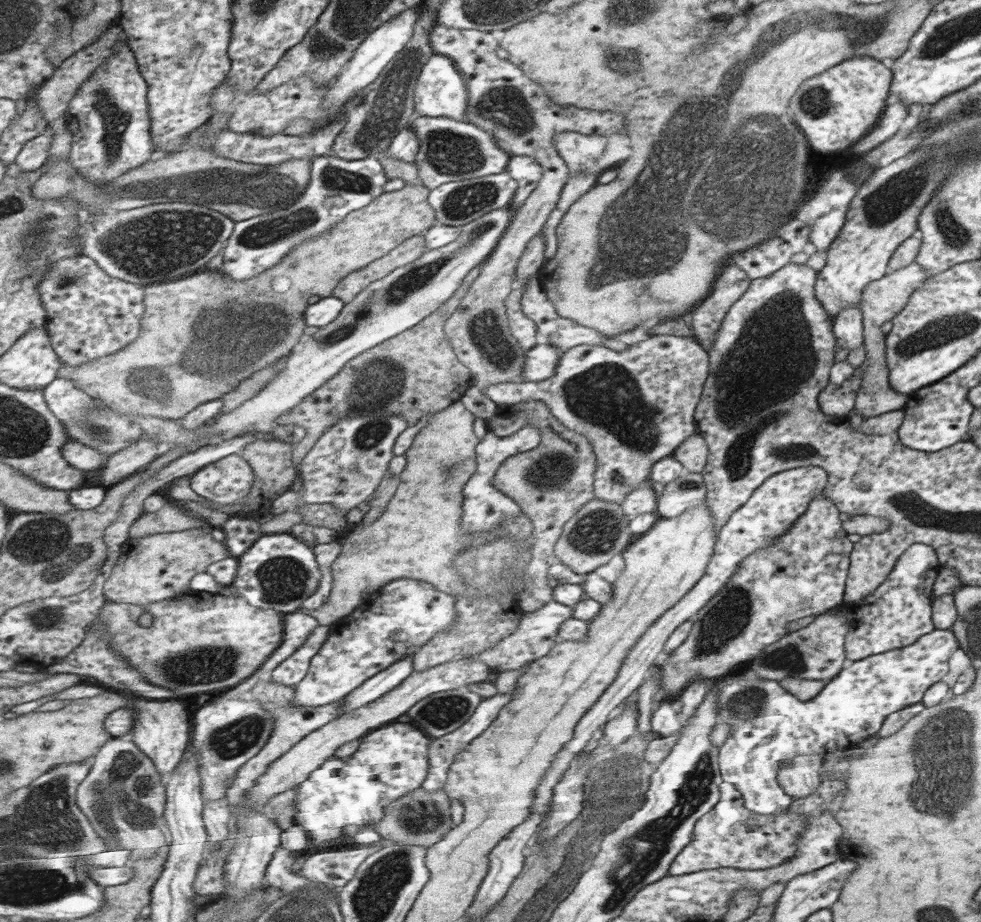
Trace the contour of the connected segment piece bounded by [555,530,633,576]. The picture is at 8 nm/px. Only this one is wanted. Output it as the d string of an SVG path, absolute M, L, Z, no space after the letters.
M623 530L609 550L599 552L599 554L585 554L585 552L581 552L581 550L573 548L573 546L567 542L565 534L561 534L559 542L555 544L555 558L557 558L561 564L569 566L575 574L581 574L581 576L583 576L583 574L595 572L595 568L607 564L615 554L621 554L621 552L629 546L631 536L633 536L633 534L627 534L627 532Z

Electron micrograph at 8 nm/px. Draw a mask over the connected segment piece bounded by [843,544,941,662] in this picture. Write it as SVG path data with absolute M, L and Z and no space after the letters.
M911 544L899 556L895 568L891 570L889 578L867 598L863 598L857 604L843 604L843 616L847 618L847 640L845 640L845 656L847 662L857 662L875 654L891 652L895 648L911 646L919 638L933 632L931 620L929 620L929 596L931 596L931 584L937 568L941 562L935 558L935 550L927 544Z

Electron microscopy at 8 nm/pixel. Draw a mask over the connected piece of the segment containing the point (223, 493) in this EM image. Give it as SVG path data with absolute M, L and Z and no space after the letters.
M239 456L223 458L191 478L191 488L205 500L225 506L243 502L255 488L255 470Z

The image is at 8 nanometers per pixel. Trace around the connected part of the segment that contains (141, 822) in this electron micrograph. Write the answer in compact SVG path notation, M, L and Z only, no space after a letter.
M127 734L123 738L111 738L95 754L91 774L79 784L79 810L87 814L99 836L107 840L109 850L129 850L129 866L135 866L139 860L157 858L163 848L171 844L169 822L165 816L169 784L163 784L161 776L155 760L135 744L133 734Z

